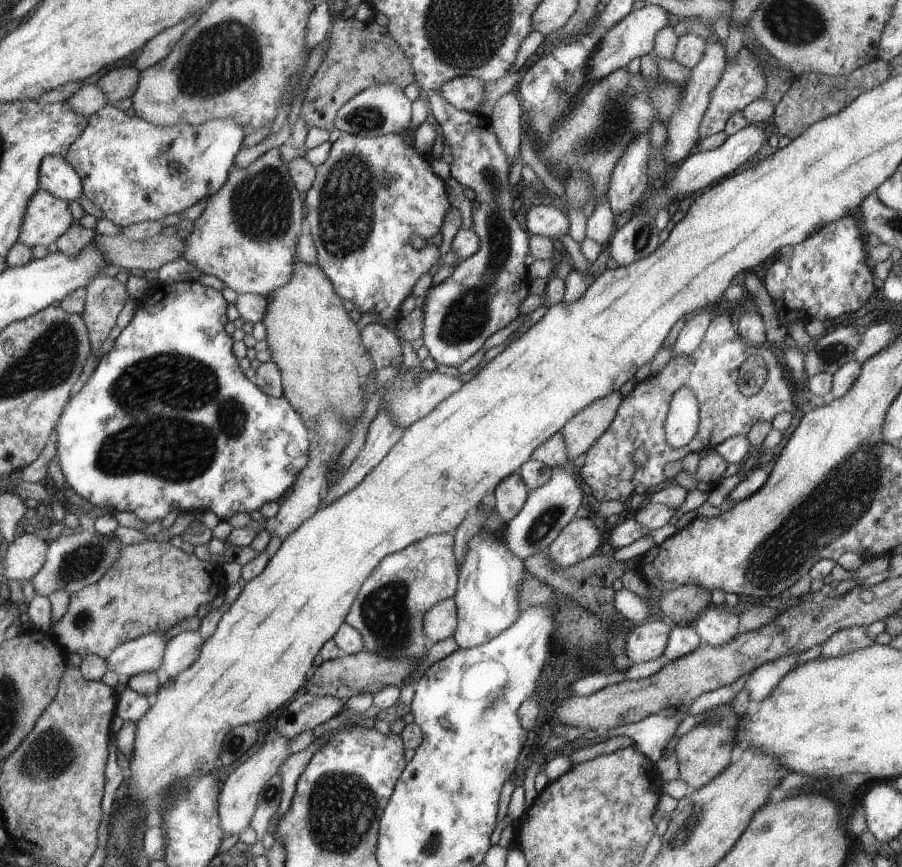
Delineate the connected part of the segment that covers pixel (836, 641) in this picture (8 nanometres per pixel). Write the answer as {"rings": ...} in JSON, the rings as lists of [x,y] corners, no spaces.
{"rings":[[[862,625],[851,626],[836,631],[826,642],[823,642],[822,657],[841,657],[858,649],[865,649],[875,642]]]}

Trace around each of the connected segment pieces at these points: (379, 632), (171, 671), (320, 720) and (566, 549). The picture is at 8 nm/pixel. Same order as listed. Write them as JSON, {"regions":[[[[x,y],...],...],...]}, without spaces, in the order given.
{"regions":[[[[452,533],[426,537],[386,556],[374,568],[372,574],[367,576],[345,618],[345,623],[353,626],[362,635],[364,651],[410,661],[423,661],[426,658],[431,645],[424,630],[425,614],[440,601],[453,599],[460,585],[460,568],[454,550],[455,540]]],[[[199,630],[184,631],[172,637],[167,644],[160,669],[166,672],[168,678],[177,675],[199,657],[204,641]]],[[[304,691],[277,716],[276,730],[292,740],[301,732],[328,722],[340,714],[344,706],[345,701],[341,698],[319,697]]],[[[574,517],[547,546],[557,567],[569,567],[592,556],[602,544],[593,517]]]]}

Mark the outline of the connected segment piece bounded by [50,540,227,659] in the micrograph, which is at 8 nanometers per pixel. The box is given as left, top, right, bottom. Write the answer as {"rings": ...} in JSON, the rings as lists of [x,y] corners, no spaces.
{"rings":[[[144,540],[133,545],[121,544],[119,557],[111,567],[93,584],[79,590],[69,598],[69,605],[64,616],[51,627],[58,642],[67,652],[80,654],[85,659],[88,655],[98,655],[103,659],[114,652],[117,646],[128,641],[149,635],[151,632],[168,631],[188,616],[198,615],[198,608],[210,602],[220,590],[226,590],[227,582],[220,567],[198,560],[194,553],[188,554],[170,541],[158,542]]]}

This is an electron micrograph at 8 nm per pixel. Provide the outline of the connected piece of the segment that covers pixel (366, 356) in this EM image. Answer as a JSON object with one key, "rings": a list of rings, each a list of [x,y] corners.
{"rings":[[[297,261],[293,268],[293,279],[266,298],[269,304],[263,320],[267,330],[265,340],[271,352],[271,361],[281,372],[283,396],[302,415],[302,420],[306,421],[311,431],[315,430],[317,418],[326,409],[337,409],[354,426],[366,410],[366,389],[375,364],[361,339],[360,328],[350,319],[341,295],[333,287],[333,281],[319,265],[307,265]]]}

